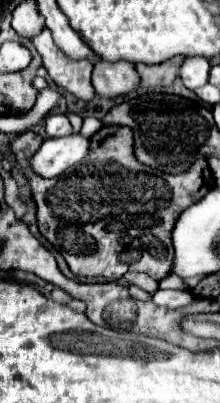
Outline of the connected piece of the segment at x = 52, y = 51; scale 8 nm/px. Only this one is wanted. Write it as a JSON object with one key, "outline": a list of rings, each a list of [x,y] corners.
{"outline":[[[44,28],[40,36],[36,36],[34,40],[36,50],[40,52],[42,60],[44,60],[44,68],[48,70],[50,78],[64,88],[66,92],[74,94],[76,98],[88,102],[96,96],[94,86],[92,86],[92,68],[94,64],[90,60],[80,60],[80,62],[72,62],[64,56],[64,52],[60,52],[60,48],[54,44],[50,30]]]}

